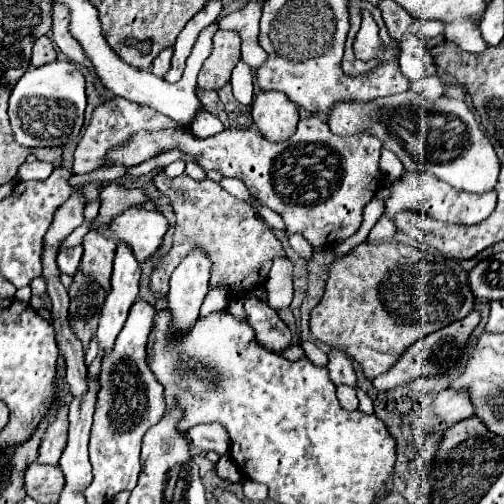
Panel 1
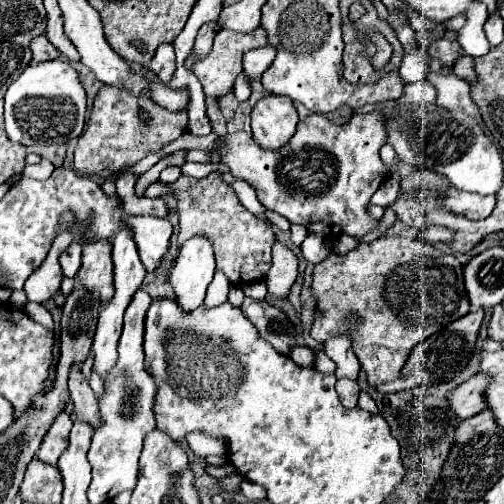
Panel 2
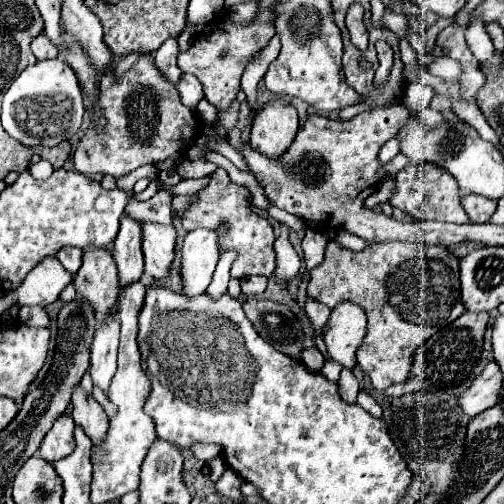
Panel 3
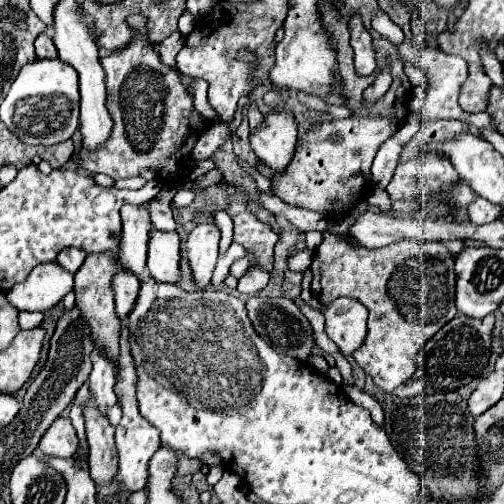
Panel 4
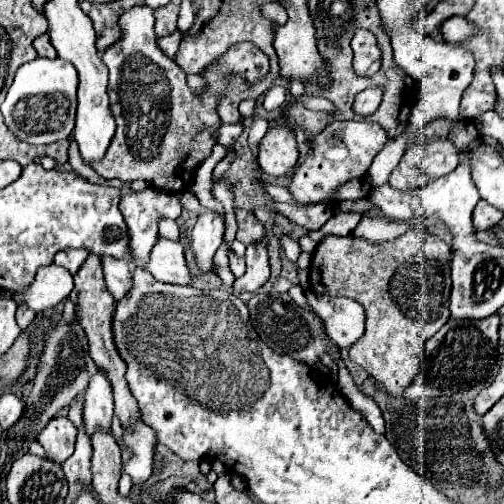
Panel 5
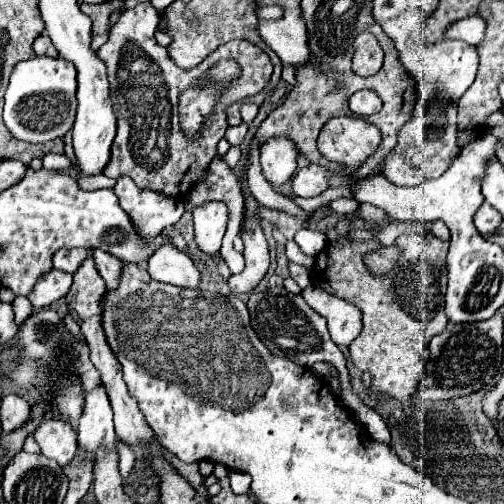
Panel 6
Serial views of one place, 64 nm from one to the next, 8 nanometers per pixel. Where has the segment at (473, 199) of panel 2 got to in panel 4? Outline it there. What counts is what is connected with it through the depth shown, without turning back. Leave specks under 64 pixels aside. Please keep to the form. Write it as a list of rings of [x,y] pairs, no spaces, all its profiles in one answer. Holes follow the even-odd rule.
[[[478,196],[478,198],[470,204],[470,208],[468,208],[468,218],[470,218],[470,222],[472,222],[472,224],[478,224],[478,226],[498,220],[500,214],[502,214],[502,208],[500,208],[500,206],[492,204],[492,202],[488,202],[488,200],[480,198],[480,196]]]

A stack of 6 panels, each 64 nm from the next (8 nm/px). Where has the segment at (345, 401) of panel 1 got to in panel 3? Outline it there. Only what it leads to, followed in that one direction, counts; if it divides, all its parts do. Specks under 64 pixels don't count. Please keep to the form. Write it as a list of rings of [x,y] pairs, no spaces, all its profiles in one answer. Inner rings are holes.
[[[342,368],[342,374],[340,374],[340,380],[338,380],[338,390],[340,390],[340,396],[354,404],[356,402],[356,394],[358,394],[358,380],[354,378],[352,370],[350,368]]]

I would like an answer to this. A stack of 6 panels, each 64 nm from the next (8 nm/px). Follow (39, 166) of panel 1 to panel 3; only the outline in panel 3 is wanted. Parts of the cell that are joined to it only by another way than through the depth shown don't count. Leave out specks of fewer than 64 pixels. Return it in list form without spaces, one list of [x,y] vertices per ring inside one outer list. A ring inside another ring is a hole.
[[[40,160],[38,164],[32,164],[28,170],[30,170],[32,174],[36,174],[36,178],[40,178],[40,180],[48,178],[48,176],[54,172],[52,164],[50,164],[50,162],[46,162],[46,160]]]

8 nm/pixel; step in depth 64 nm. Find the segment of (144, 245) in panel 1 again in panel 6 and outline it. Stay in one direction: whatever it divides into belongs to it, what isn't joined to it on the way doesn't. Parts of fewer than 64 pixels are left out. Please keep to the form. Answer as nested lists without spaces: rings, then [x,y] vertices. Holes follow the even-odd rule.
[[[174,246],[158,248],[148,260],[148,272],[156,282],[166,282],[180,288],[198,288],[200,270],[190,256]]]

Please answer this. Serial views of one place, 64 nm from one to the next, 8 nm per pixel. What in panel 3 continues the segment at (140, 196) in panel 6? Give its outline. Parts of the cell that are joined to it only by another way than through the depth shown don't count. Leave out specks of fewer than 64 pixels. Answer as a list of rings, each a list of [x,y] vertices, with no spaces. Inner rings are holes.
[[[124,214],[120,220],[120,232],[114,240],[114,260],[118,266],[120,286],[126,286],[138,280],[144,272],[144,252],[140,248],[142,222]]]

